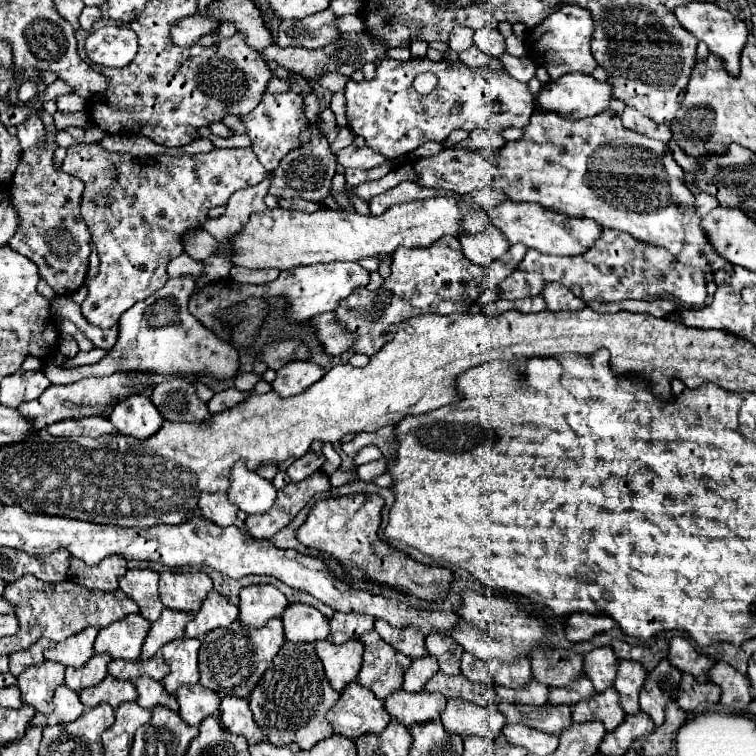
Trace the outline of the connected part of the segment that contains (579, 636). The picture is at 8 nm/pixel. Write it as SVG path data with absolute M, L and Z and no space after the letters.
M572 613L566 621L566 637L572 643L580 643L580 641L588 641L598 633L604 633L608 629L614 627L614 621L610 617L606 617L604 613L592 615L592 613Z

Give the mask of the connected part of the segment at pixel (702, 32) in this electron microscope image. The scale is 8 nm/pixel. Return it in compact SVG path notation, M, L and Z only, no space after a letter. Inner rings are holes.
M688 1L686 5L676 7L674 15L686 31L690 31L694 37L704 41L712 53L716 53L718 57L722 57L726 61L726 67L730 73L738 73L740 51L748 39L748 29L742 19L734 17L730 11L718 7L716 3L708 3L708 1Z

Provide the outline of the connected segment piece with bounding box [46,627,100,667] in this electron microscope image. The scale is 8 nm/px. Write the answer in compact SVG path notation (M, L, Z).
M88 627L64 641L60 641L54 649L46 651L46 659L58 661L66 667L84 665L94 655L94 639L98 635L98 627Z

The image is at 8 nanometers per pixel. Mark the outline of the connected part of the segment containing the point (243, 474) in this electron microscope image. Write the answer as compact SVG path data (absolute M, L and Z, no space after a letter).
M242 463L232 469L232 485L228 499L244 513L266 513L276 499L276 489L256 471L248 471Z

